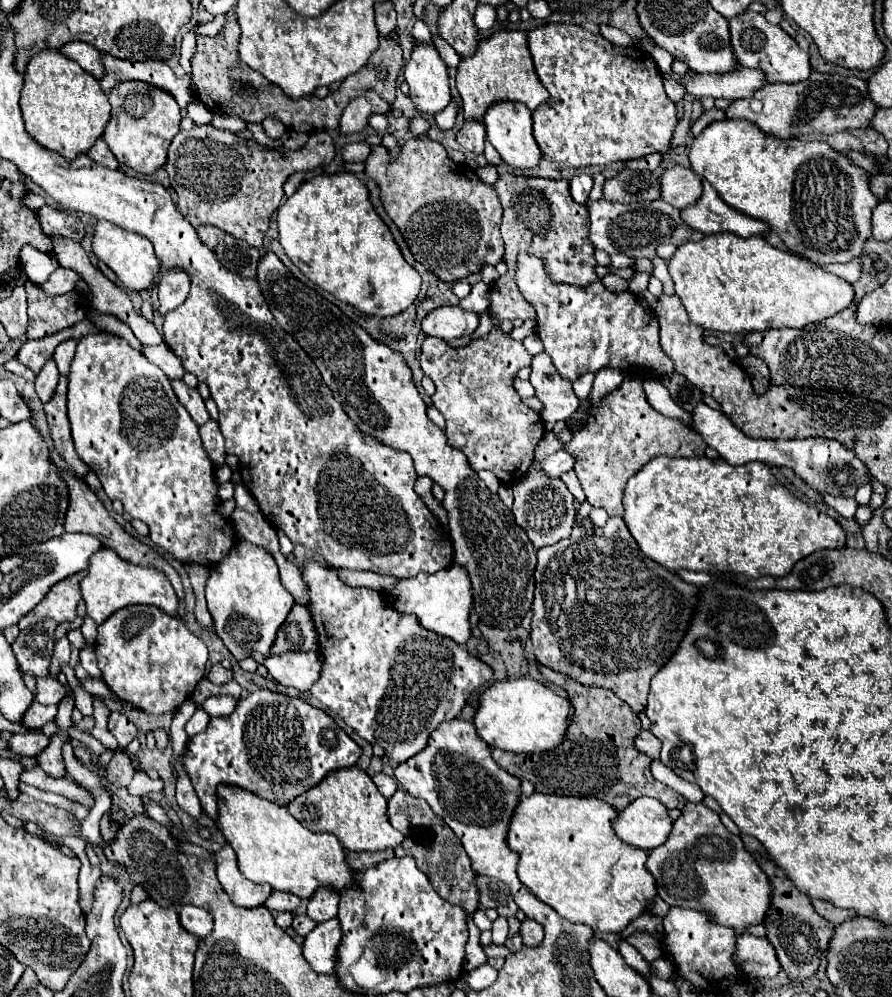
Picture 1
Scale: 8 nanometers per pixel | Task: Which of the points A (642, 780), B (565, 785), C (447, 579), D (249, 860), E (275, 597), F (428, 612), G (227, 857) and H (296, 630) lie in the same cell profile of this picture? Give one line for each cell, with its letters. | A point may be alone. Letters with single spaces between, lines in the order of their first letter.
A B
C F
D
E
G
H

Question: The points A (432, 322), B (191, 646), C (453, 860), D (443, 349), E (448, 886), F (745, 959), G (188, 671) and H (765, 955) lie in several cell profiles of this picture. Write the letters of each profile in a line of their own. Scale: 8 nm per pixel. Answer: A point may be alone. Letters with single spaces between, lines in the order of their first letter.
A
B G
C E
D
F H

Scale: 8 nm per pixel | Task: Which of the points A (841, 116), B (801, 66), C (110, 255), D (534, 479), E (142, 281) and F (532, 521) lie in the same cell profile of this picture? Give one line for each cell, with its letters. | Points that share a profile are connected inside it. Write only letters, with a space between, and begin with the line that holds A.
A
B
C E
D F

